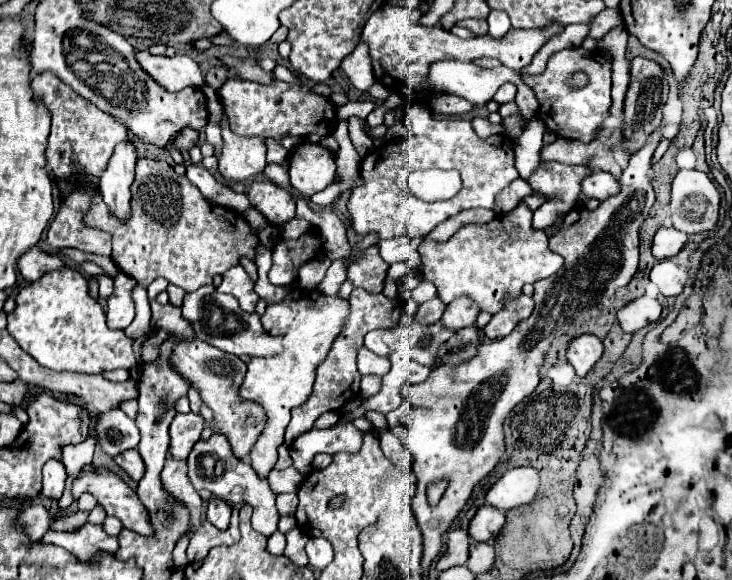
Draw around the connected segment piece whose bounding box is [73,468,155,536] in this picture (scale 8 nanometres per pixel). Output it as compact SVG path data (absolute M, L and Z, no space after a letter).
M97 468L97 474L81 472L73 482L73 498L79 498L83 492L95 494L99 504L107 510L107 516L117 516L125 528L141 536L155 534L149 512L137 498L137 492L113 472L103 468Z

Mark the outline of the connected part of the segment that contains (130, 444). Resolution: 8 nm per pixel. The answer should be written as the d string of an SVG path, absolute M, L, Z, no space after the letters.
M111 408L97 416L95 436L109 456L117 456L129 448L135 448L141 438L135 420L119 408Z

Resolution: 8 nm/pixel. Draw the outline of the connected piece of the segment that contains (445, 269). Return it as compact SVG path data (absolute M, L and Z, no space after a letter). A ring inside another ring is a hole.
M519 204L513 212L497 216L489 224L469 224L453 234L447 242L423 242L419 254L423 260L423 278L433 282L443 304L467 296L479 304L483 312L495 314L503 298L519 296L525 284L553 276L563 266L563 256L547 248L543 230L531 226L531 210ZM481 228L481 232L477 232Z

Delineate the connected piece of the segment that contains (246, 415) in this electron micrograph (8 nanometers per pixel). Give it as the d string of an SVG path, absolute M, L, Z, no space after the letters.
M181 340L173 352L173 364L181 372L181 376L187 376L187 380L191 380L191 386L195 386L201 392L203 402L215 412L211 426L215 426L217 432L227 436L235 456L249 456L251 448L255 446L259 434L267 424L267 416L259 404L255 404L253 400L243 400L239 396L247 364L239 356L227 354L201 340Z

